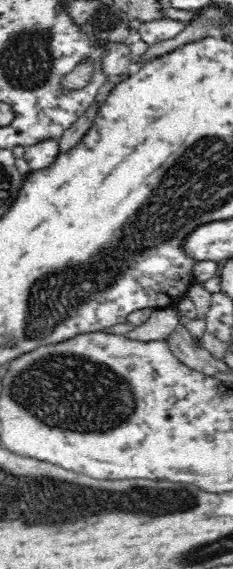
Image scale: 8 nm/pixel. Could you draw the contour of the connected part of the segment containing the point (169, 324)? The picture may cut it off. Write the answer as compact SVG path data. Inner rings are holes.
M172 307L153 309L147 321L126 334L137 341L166 340L179 326L177 312Z

